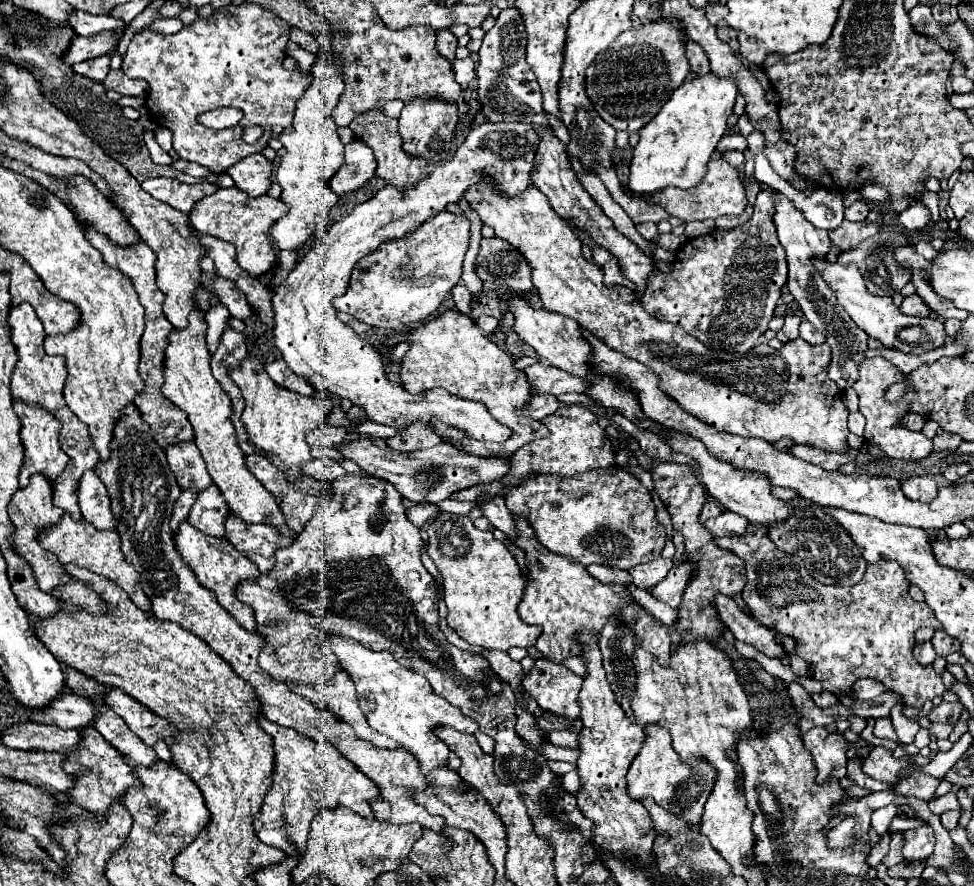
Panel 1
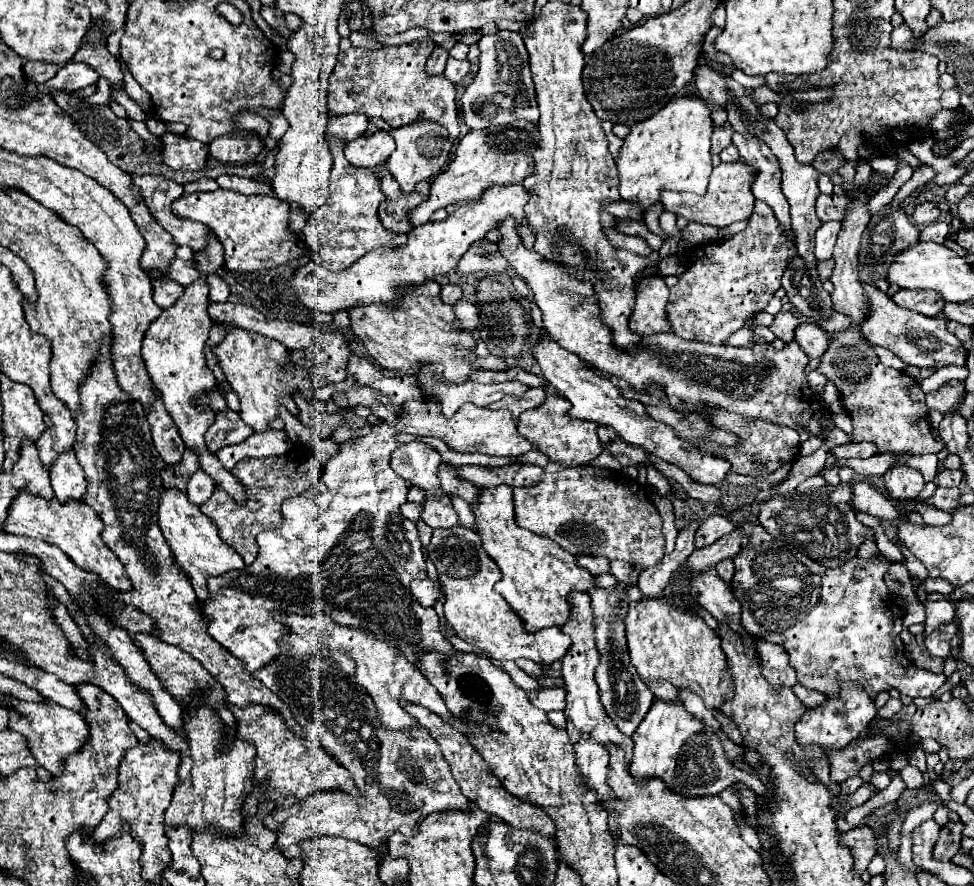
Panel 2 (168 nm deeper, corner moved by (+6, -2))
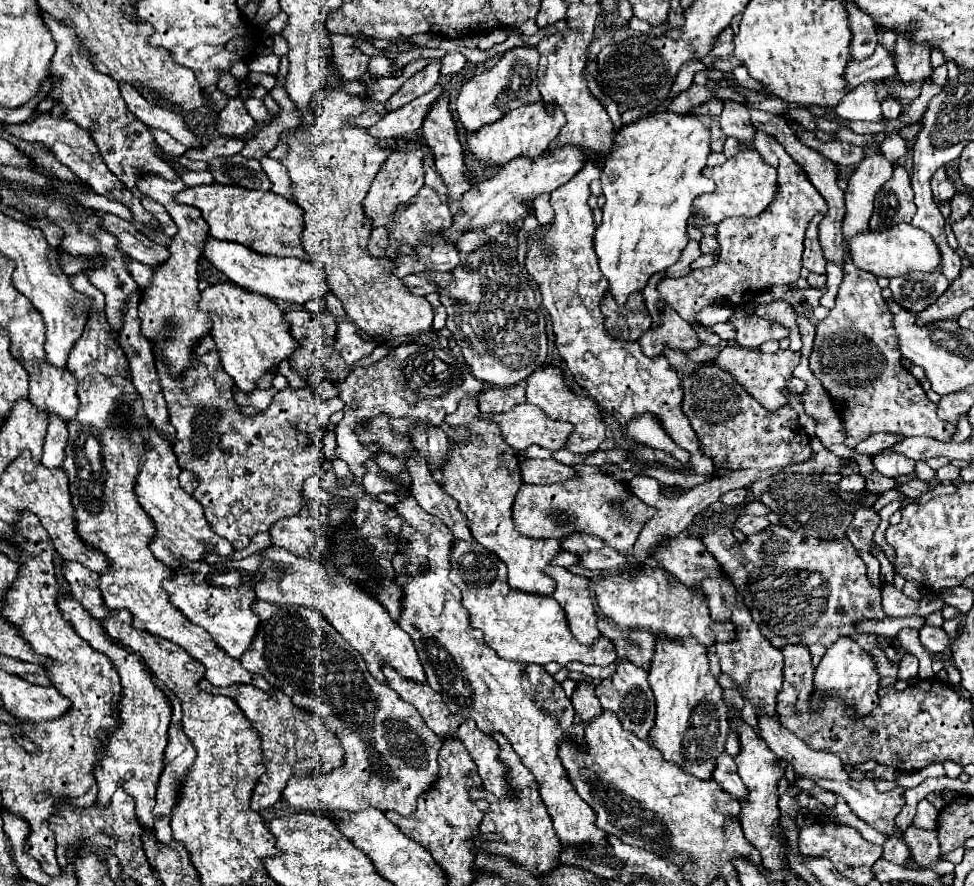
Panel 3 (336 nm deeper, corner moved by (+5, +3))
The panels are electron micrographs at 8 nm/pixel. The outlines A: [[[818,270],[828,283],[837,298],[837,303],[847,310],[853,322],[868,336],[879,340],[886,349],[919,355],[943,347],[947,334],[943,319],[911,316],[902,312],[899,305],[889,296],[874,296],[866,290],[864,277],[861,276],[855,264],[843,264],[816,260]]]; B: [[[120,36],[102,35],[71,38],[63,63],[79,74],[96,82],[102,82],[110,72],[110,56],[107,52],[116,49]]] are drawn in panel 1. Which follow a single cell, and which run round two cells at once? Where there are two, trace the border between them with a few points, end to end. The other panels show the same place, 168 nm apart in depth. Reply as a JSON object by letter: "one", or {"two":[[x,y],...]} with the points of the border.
{"A":"one","B":{"two":[[106,55],[97,55],[74,63],[71,66]]}}

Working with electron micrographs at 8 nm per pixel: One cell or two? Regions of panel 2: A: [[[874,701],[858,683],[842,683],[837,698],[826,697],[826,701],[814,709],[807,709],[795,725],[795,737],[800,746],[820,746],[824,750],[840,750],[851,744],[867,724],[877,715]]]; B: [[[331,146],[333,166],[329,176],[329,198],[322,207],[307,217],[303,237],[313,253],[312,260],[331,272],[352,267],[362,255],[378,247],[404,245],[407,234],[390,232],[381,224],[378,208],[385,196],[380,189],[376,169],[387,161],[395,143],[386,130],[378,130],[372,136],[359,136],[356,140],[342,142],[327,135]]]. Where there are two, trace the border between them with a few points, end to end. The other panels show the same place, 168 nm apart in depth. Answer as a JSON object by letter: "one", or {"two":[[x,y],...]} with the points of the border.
{"A":"one","B":{"two":[[345,143],[342,153],[349,163],[358,168],[372,168],[375,170]]}}

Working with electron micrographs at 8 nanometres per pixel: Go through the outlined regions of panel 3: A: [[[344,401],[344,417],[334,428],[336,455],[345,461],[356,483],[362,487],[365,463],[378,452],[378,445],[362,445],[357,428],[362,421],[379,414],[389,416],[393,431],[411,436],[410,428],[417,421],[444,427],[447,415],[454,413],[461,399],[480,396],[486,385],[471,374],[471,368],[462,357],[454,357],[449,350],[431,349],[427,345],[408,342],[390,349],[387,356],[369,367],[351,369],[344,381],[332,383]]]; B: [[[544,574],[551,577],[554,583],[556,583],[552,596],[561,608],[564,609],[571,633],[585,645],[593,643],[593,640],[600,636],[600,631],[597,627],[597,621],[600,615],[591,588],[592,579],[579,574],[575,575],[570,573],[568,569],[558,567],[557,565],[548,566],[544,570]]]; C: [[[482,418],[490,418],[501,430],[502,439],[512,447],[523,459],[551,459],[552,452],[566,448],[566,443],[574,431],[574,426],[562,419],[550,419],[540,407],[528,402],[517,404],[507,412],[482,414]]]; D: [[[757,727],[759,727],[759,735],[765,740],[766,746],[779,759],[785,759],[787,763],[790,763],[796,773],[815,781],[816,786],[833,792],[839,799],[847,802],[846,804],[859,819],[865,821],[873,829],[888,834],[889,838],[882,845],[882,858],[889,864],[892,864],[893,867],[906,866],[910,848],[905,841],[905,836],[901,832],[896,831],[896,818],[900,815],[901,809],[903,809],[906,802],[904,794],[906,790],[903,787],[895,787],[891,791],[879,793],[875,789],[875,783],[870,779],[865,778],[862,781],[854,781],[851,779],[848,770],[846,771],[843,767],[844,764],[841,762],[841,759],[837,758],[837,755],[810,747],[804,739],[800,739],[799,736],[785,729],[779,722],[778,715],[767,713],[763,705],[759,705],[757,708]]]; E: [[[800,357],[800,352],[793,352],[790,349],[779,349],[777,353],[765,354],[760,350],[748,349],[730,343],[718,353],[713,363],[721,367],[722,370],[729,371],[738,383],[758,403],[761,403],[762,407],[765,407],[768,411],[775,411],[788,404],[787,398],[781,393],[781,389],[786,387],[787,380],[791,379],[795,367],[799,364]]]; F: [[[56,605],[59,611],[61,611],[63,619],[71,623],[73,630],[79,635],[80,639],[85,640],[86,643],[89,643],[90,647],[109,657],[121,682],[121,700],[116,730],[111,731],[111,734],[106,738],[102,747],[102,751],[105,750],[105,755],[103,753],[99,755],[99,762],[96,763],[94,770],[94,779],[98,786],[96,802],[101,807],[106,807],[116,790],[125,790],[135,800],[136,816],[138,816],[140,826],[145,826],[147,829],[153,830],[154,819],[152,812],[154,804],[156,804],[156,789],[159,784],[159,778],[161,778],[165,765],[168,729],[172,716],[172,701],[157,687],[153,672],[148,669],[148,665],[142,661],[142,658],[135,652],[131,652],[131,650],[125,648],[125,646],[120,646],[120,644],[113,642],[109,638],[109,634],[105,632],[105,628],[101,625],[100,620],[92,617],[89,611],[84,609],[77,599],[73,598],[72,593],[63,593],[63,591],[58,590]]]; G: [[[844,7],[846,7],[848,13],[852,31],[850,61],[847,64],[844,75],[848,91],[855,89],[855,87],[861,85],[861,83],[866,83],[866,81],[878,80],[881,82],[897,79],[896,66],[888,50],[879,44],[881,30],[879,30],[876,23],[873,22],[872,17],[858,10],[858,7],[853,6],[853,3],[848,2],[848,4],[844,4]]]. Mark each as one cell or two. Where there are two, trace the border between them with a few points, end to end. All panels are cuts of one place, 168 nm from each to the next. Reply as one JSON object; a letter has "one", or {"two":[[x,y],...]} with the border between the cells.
{"A":"one","B":"one","C":{"two":[[552,451],[538,444],[532,444],[517,453]]},"D":"one","E":"one","F":"one","G":{"two":[[878,43],[873,52],[866,58],[860,61],[850,61]]}}

